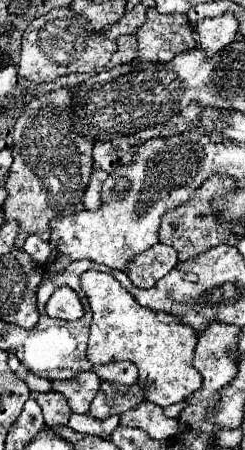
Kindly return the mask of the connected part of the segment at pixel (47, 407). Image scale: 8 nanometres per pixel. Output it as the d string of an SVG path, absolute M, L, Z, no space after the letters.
M52 389L48 393L31 392L30 398L42 407L42 415L44 415L44 421L48 427L68 425L72 411L70 411L68 401L62 393Z

